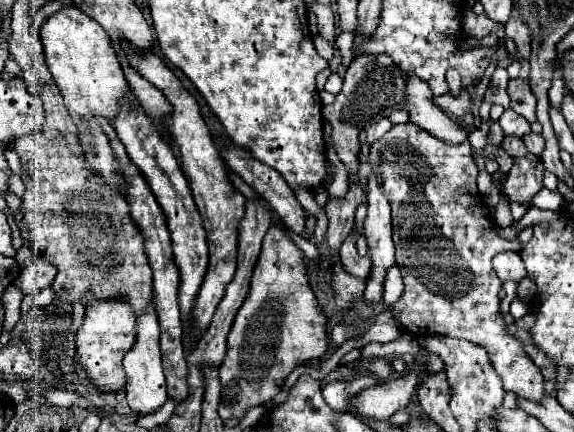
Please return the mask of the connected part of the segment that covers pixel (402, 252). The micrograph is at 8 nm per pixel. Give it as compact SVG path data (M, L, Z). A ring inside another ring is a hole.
M415 123L393 125L381 141L371 145L369 161L381 181L381 189L391 203L393 215L393 243L395 243L395 261L401 269L405 291L397 303L387 311L401 323L401 329L413 333L415 337L427 335L445 335L467 339L487 349L491 365L503 379L505 391L513 391L517 397L529 401L543 401L549 393L545 391L545 379L541 369L533 365L523 343L509 333L507 323L503 321L499 309L499 289L501 279L493 271L493 255L499 251L517 251L519 241L507 241L497 237L495 223L487 221L479 211L479 191L477 191L477 165L471 159L471 143L465 139L459 145L451 145L443 139L433 137Z

